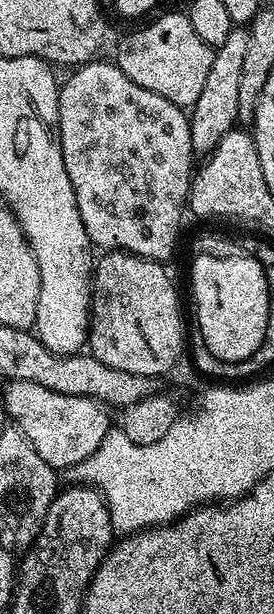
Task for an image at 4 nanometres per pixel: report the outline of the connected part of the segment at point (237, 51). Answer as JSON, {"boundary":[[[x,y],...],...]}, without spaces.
{"boundary":[[[242,28],[228,32],[228,40],[224,40],[224,44],[220,44],[215,49],[212,69],[208,71],[208,80],[204,80],[204,89],[188,114],[191,146],[195,155],[209,155],[224,135],[229,130],[235,129],[238,119],[240,67],[244,64],[246,49],[248,49],[248,36],[246,30]]]}

